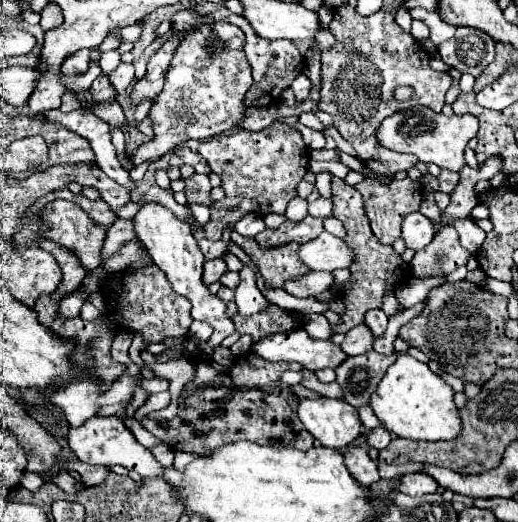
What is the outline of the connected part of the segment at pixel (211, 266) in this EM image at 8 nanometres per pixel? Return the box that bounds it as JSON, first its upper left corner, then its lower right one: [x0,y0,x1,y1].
[203,259,227,285]

